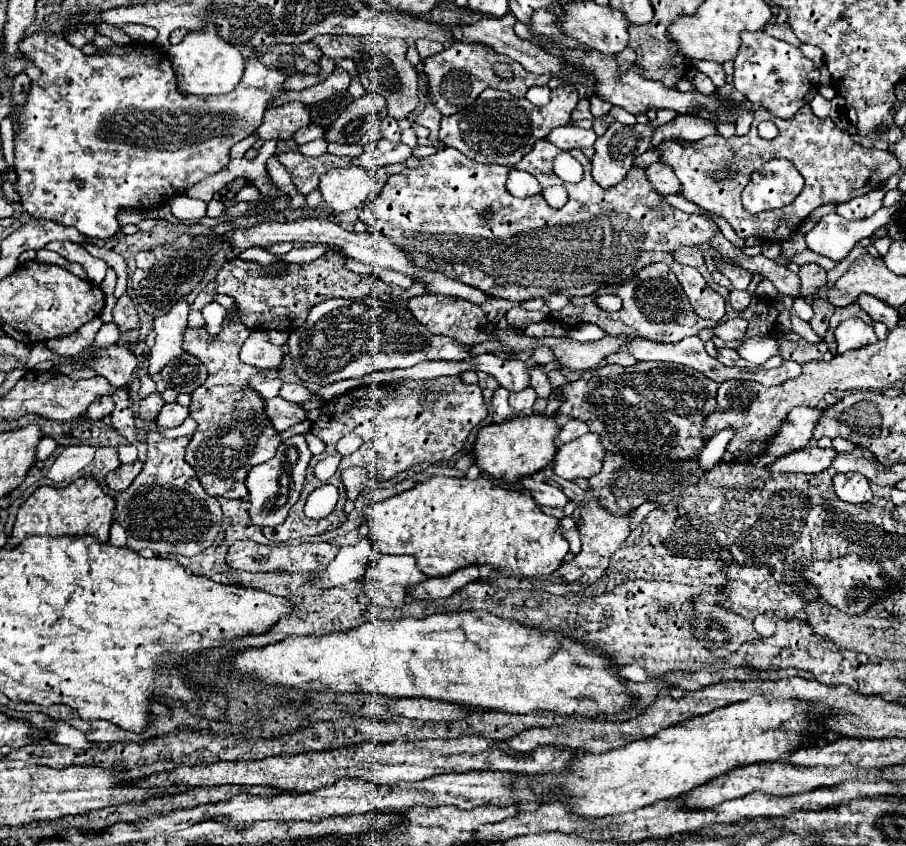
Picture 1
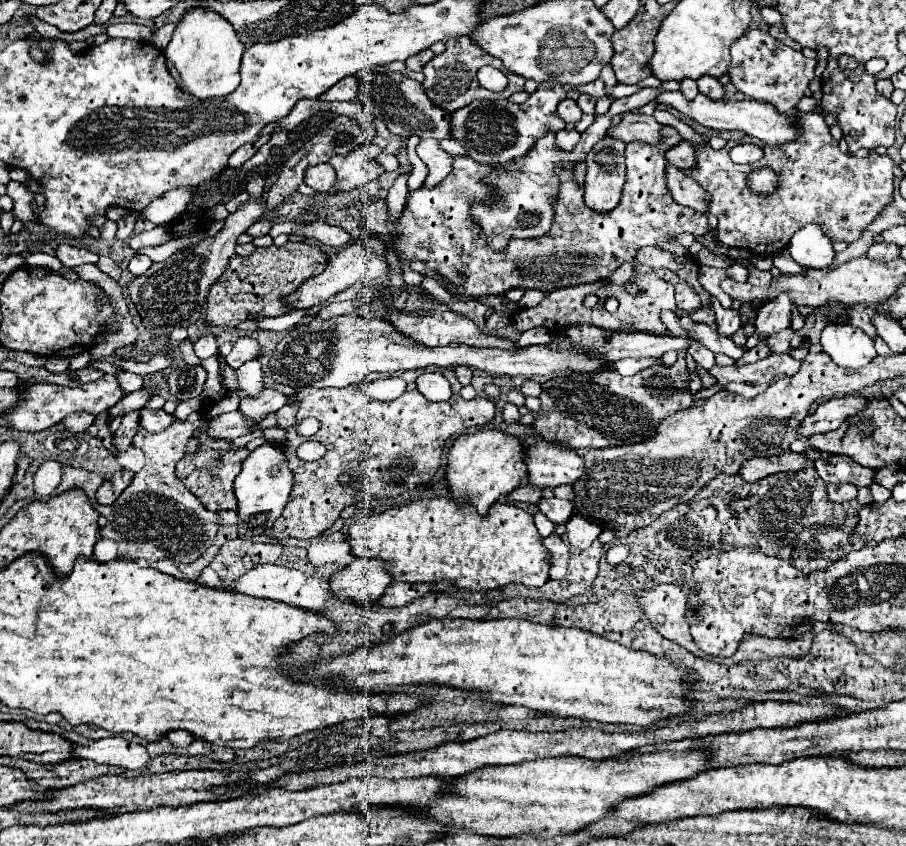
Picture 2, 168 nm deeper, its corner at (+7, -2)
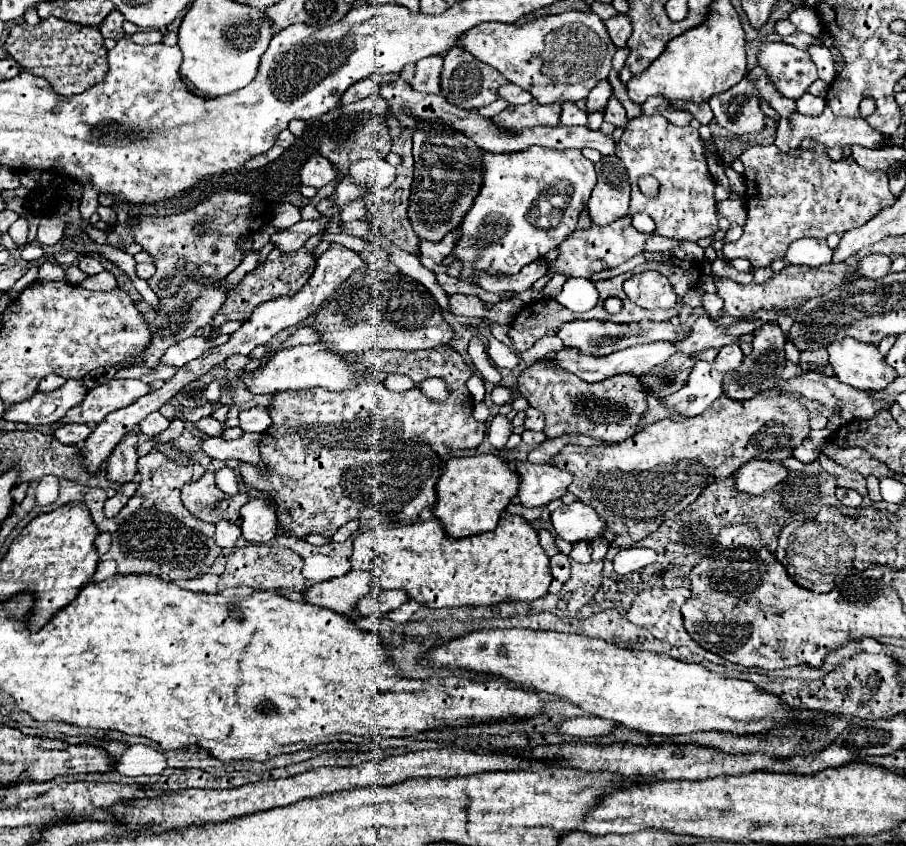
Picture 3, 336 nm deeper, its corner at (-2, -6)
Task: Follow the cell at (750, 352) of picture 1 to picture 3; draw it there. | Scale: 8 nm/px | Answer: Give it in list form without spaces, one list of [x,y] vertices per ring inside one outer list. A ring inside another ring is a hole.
[[[571,321],[561,325],[561,329],[557,331],[557,335],[563,339],[565,347],[577,347],[583,353],[589,355],[609,355],[639,343],[655,343],[655,341],[683,341],[687,337],[691,337],[693,329],[691,327],[675,327],[673,323],[665,321],[665,323],[653,323],[653,321],[643,321],[643,323],[613,323],[613,321]]]

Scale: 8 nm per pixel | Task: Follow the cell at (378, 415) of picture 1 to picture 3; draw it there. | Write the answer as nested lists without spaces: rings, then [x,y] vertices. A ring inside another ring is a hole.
[[[449,345],[445,347],[437,347],[437,349],[431,349],[431,351],[415,351],[415,353],[405,353],[405,351],[381,351],[381,349],[373,349],[373,351],[367,351],[367,353],[361,353],[357,355],[359,361],[363,361],[365,365],[371,365],[373,373],[369,373],[369,377],[365,377],[365,381],[361,381],[361,385],[357,385],[357,389],[351,389],[351,391],[345,391],[345,393],[333,393],[333,391],[325,391],[325,389],[305,389],[305,391],[283,391],[283,393],[277,393],[275,399],[271,401],[269,409],[273,413],[273,425],[269,429],[269,433],[263,433],[263,441],[261,441],[261,459],[265,463],[265,469],[257,469],[255,465],[251,463],[241,463],[241,479],[245,481],[247,487],[255,487],[255,489],[261,489],[265,493],[269,493],[275,501],[277,501],[277,507],[279,507],[279,525],[283,529],[285,535],[289,537],[297,537],[297,539],[305,539],[307,535],[311,533],[319,533],[323,537],[331,537],[341,525],[345,525],[347,521],[351,519],[381,519],[381,517],[387,517],[391,515],[393,521],[403,521],[403,523],[411,523],[411,517],[417,517],[425,507],[433,507],[435,501],[437,501],[437,481],[443,473],[443,461],[447,459],[447,455],[459,451],[459,449],[467,449],[467,447],[477,447],[481,441],[483,441],[483,433],[487,431],[487,425],[473,419],[473,399],[467,391],[467,379],[473,375],[473,369],[463,361],[463,357]],[[389,373],[405,373],[409,375],[413,381],[415,381],[415,387],[409,389],[409,391],[403,391],[403,393],[393,393],[385,387],[385,379]],[[427,377],[443,377],[447,383],[449,383],[449,391],[451,391],[451,397],[445,401],[445,403],[435,403],[435,401],[429,401],[421,391],[419,391],[419,383]],[[335,439],[345,439],[345,447],[339,447],[335,445],[337,441]]]

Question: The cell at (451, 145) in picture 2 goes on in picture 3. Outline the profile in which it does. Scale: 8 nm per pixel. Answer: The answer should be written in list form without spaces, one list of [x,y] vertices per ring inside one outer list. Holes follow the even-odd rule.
[[[529,147],[525,151],[517,151],[517,153],[483,153],[481,157],[481,177],[483,177],[483,183],[481,183],[481,189],[473,201],[473,207],[471,207],[471,213],[467,213],[463,217],[463,237],[461,241],[457,241],[455,249],[453,249],[453,255],[457,259],[463,261],[465,269],[461,271],[461,279],[467,279],[467,281],[473,281],[475,283],[475,271],[485,271],[489,275],[497,275],[497,273],[505,273],[505,275],[513,275],[513,273],[519,273],[527,263],[531,261],[537,261],[541,259],[545,253],[549,253],[551,249],[559,247],[559,243],[571,233],[573,227],[577,227],[577,219],[579,219],[579,213],[583,211],[585,203],[589,201],[589,195],[593,191],[593,185],[595,185],[595,169],[593,165],[589,165],[589,161],[585,157],[581,157],[581,153],[575,153],[575,149],[565,149],[563,153],[559,149],[549,149],[549,147]]]

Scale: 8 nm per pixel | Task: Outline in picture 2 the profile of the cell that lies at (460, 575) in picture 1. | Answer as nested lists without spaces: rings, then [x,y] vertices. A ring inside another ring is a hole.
[[[390,583],[388,589],[384,591],[384,595],[380,597],[378,605],[384,607],[402,607],[408,605],[410,601],[414,601],[416,597],[424,597],[426,593],[430,593],[432,585],[408,585],[408,583]]]

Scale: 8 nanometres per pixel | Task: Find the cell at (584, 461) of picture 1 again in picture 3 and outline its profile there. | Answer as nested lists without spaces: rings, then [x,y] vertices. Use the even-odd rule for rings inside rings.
[[[517,461],[517,473],[521,475],[519,501],[525,507],[543,507],[553,499],[563,497],[573,475],[555,465],[535,465],[529,461]]]

